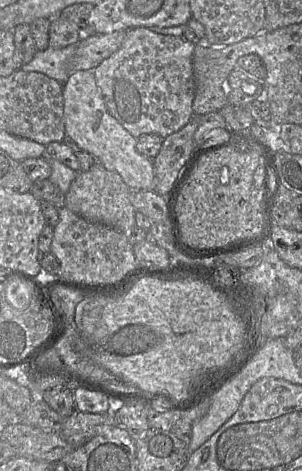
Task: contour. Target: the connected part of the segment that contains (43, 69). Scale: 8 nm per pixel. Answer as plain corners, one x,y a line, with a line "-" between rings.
70,45
62,49
50,47
38,51
34,58
23,64
21,69
25,72
39,72
65,84
70,76
68,61
75,54
77,45

